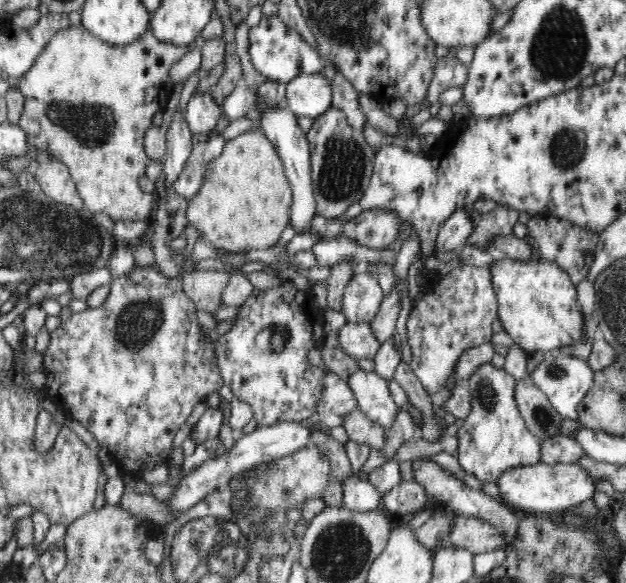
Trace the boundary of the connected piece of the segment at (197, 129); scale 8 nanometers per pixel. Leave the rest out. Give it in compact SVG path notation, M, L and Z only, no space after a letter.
M210 89L202 94L195 92L189 99L185 115L193 139L212 133L221 114L222 108L213 99Z

